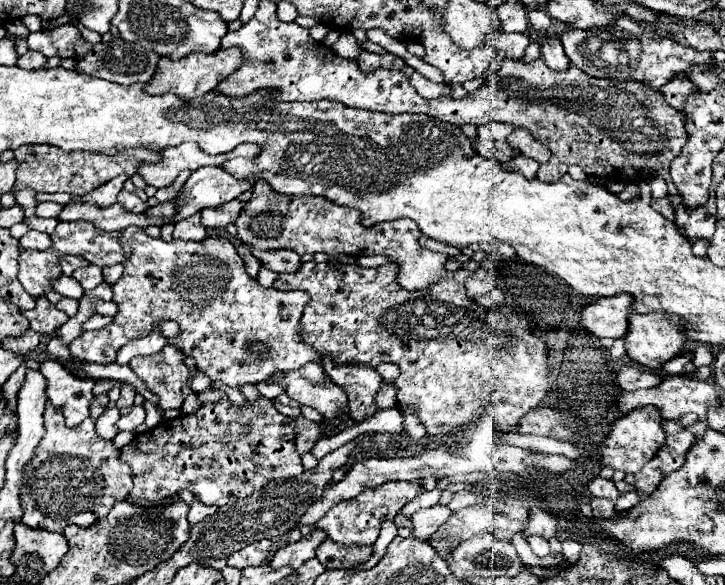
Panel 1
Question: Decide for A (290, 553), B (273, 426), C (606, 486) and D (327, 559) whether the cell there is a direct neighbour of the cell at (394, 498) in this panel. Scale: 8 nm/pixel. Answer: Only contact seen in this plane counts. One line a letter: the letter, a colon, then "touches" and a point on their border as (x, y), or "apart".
A: touches (322, 530)
B: apart
C: apart
D: touches (348, 545)

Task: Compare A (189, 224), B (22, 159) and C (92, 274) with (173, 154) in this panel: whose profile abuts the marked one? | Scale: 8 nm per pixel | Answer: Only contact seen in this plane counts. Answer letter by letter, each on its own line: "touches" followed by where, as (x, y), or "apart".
A: apart
B: touches (150, 163)
C: apart

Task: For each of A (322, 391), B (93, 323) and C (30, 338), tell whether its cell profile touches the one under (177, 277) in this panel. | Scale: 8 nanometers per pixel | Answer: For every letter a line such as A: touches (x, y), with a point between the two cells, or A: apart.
A: touches (294, 369)
B: touches (100, 327)
C: apart

